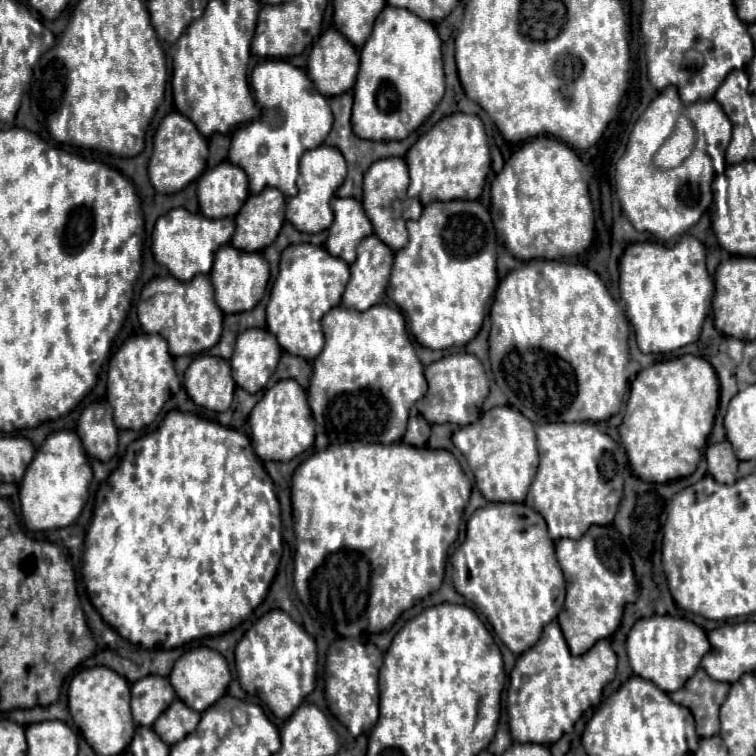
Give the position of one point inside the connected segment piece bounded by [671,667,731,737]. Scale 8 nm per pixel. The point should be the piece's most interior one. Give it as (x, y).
(702, 695)

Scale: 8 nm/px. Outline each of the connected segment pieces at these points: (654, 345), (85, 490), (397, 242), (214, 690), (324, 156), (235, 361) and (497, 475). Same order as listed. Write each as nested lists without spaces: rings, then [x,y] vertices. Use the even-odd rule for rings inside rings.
[[[687,235],[671,247],[661,243],[631,243],[627,245],[619,261],[619,271],[619,287],[625,301],[625,315],[635,329],[637,345],[643,353],[669,353],[699,339],[701,325],[707,317],[707,311],[711,309],[713,281],[705,269],[705,247],[697,237]]]
[[[73,431],[51,433],[37,449],[33,463],[29,465],[21,481],[19,499],[25,527],[29,531],[47,531],[71,525],[79,517],[89,497],[91,477],[91,465],[87,461],[81,439]]]
[[[389,157],[389,159],[375,161],[367,169],[365,179],[363,179],[363,207],[365,207],[365,213],[373,223],[375,235],[381,237],[381,241],[385,241],[385,245],[389,245],[393,251],[407,245],[405,221],[407,219],[417,219],[421,215],[421,203],[407,199],[407,187],[409,187],[409,173],[407,173],[407,165],[405,165],[403,157]],[[399,201],[407,203],[407,207],[403,211],[399,211],[403,207],[403,205],[399,205]]]
[[[199,647],[199,649],[183,653],[175,661],[173,671],[169,675],[169,681],[171,681],[177,697],[181,701],[185,701],[185,705],[189,705],[191,709],[197,709],[201,713],[209,705],[213,705],[213,701],[217,701],[225,695],[227,685],[231,681],[231,673],[229,673],[229,665],[227,665],[225,657],[219,651],[209,649],[209,647]]]
[[[321,145],[317,149],[307,151],[299,161],[299,179],[297,179],[299,193],[293,199],[287,199],[285,219],[305,233],[319,233],[327,229],[333,221],[333,211],[329,207],[329,201],[337,191],[337,187],[343,183],[345,175],[347,175],[345,159],[335,147]]]
[[[245,329],[235,343],[231,357],[233,379],[249,393],[263,389],[281,357],[277,337],[267,329]]]
[[[509,405],[493,407],[485,411],[479,421],[457,429],[453,433],[453,445],[465,455],[475,475],[475,485],[487,501],[525,501],[539,465],[535,429],[525,415]]]

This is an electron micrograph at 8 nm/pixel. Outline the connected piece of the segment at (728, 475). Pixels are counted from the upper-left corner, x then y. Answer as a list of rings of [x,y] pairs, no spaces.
[[[729,441],[709,445],[707,451],[705,451],[705,459],[707,459],[707,473],[715,481],[727,483],[727,485],[735,483],[739,459],[735,457],[733,447],[729,445]]]

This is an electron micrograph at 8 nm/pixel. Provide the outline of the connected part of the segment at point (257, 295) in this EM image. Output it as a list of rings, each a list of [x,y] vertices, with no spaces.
[[[223,245],[213,261],[213,269],[209,273],[215,301],[223,313],[243,313],[251,311],[265,295],[269,281],[269,265],[261,253],[241,253],[241,249],[233,249],[233,245]]]

